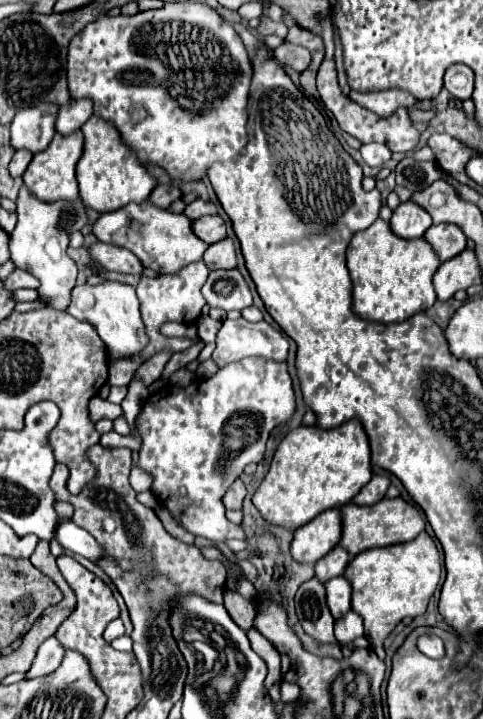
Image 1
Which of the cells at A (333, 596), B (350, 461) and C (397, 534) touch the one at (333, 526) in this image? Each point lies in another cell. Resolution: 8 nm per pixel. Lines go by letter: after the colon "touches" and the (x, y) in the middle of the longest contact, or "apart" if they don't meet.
A: apart
B: touches (315, 517)
C: touches (341, 525)

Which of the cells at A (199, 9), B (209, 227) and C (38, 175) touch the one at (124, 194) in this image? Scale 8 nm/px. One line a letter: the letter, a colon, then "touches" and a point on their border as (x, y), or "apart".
A: touches (121, 139)
B: apart
C: touches (77, 162)

